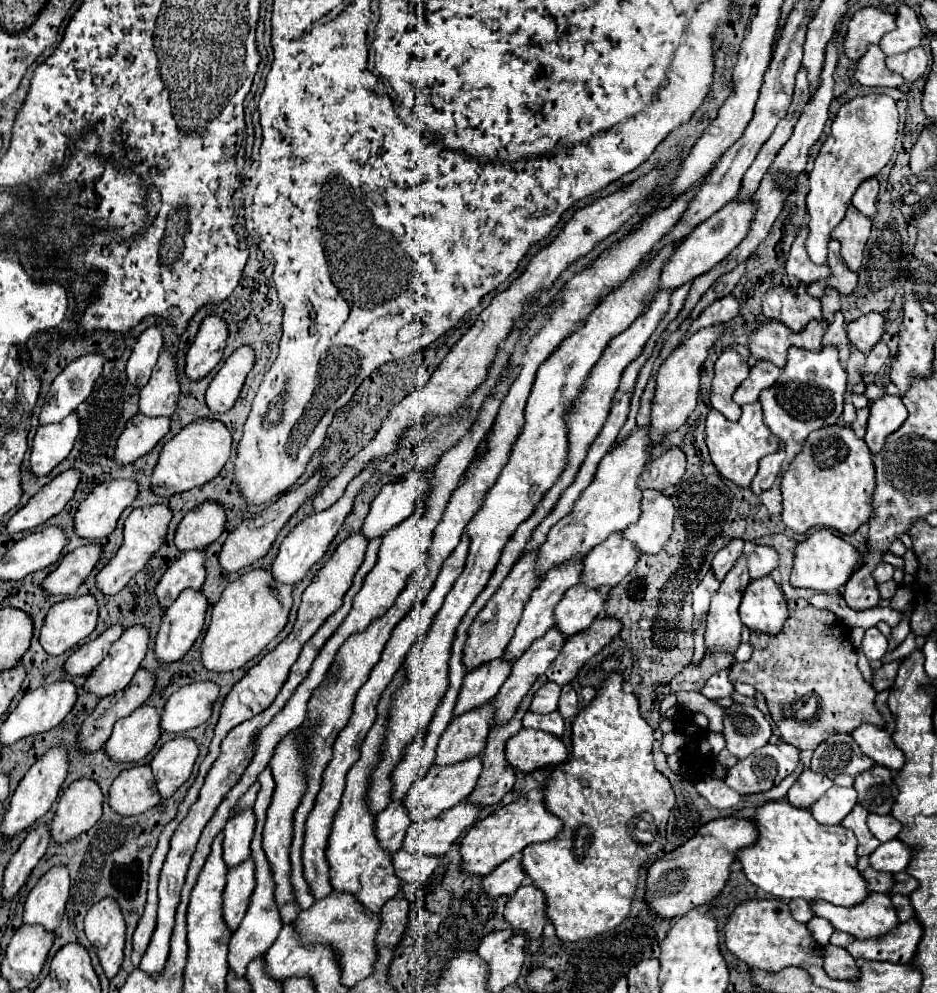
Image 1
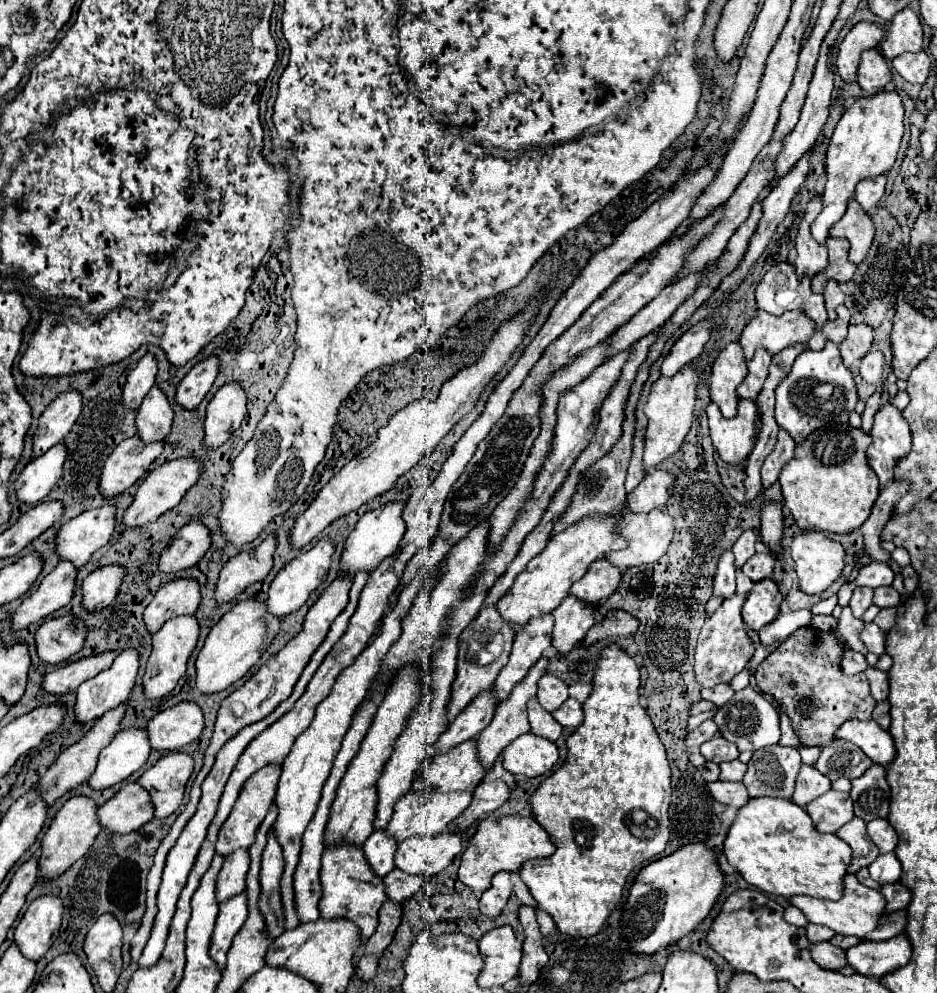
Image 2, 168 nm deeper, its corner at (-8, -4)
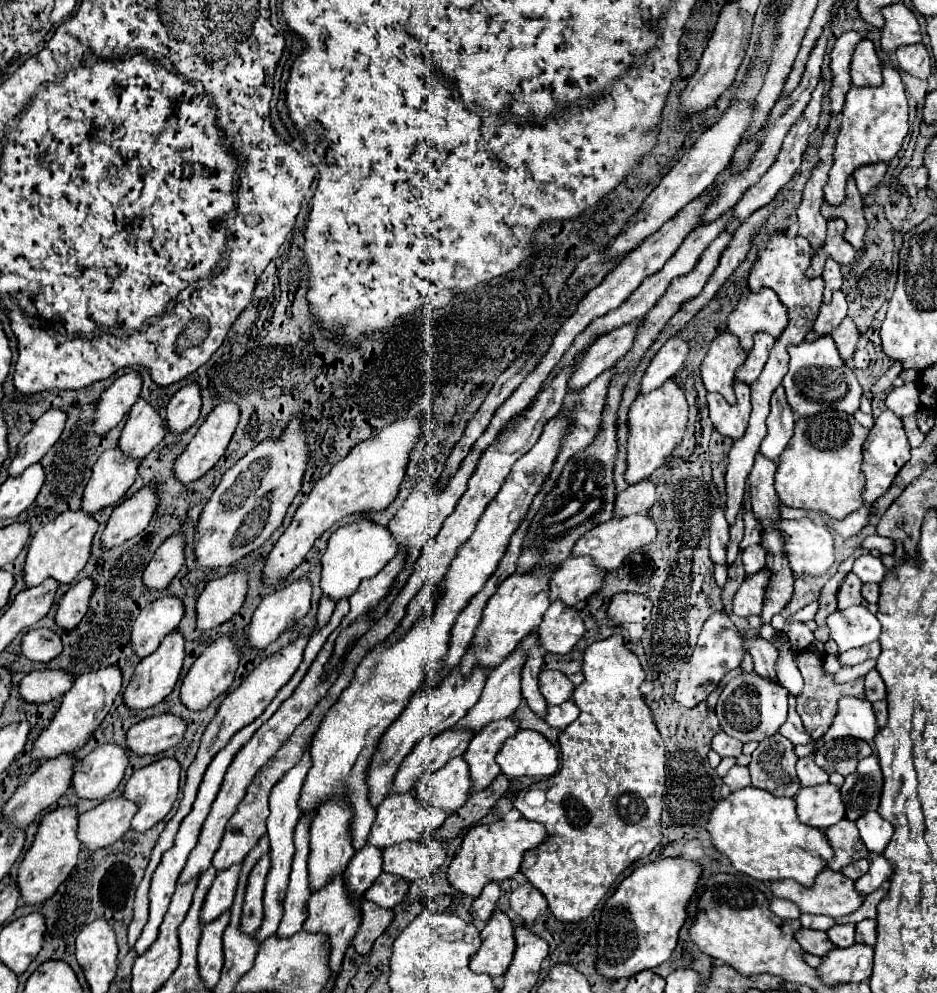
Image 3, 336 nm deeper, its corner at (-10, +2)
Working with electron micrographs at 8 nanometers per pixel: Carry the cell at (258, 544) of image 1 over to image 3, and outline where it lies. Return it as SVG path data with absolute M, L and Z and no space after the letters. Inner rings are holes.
M237 571L207 583L197 599L197 629L209 631L237 615L247 595L247 573Z

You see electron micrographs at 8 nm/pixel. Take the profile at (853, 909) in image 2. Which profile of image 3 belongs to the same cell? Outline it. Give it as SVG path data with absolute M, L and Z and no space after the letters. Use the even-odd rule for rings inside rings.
M829 869L821 871L821 873L817 875L817 883L813 883L811 887L801 887L801 885L797 885L797 881L773 881L773 883L771 883L771 891L773 891L775 897L793 901L793 903L799 907L801 913L829 915L829 917L833 917L833 919L857 911L859 905L861 905L861 901L863 901L863 897L855 891L851 879L847 879L843 873L829 871Z

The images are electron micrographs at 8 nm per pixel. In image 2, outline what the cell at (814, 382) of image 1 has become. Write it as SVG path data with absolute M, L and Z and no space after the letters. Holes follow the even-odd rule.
M827 341L825 349L805 349L793 363L791 373L775 391L775 419L795 441L809 437L827 423L847 423L849 411L855 409L857 391L851 371L843 365L839 347Z

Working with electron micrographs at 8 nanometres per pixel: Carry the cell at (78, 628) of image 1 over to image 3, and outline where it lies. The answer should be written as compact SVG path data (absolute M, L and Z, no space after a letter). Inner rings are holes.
M35 629L25 633L21 639L21 653L29 661L49 663L61 653L61 649L63 649L63 643L59 635L51 629Z

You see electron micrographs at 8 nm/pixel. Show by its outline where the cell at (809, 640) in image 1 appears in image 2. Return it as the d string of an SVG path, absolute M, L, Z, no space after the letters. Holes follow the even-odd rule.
M799 627L781 643L753 673L761 693L775 699L795 727L795 735L805 747L825 747L835 739L835 731L847 719L873 719L875 699L871 699L865 673L845 675L841 669L843 645L833 631Z

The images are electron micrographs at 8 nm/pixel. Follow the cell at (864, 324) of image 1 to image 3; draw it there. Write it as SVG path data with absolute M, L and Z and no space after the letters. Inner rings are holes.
M845 317L841 321L841 325L831 331L831 337L833 337L835 345L837 345L837 351L839 351L841 359L843 361L851 359L851 355L853 355L853 351L857 347L857 341L859 341L859 331L857 331L855 323L849 317Z

